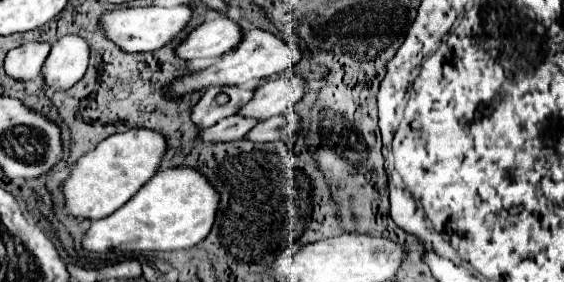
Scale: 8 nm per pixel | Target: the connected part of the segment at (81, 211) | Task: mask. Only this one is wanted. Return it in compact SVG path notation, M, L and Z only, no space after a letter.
M137 127L107 137L71 169L63 187L69 213L83 219L101 219L115 213L159 171L165 153L167 139L153 129Z

